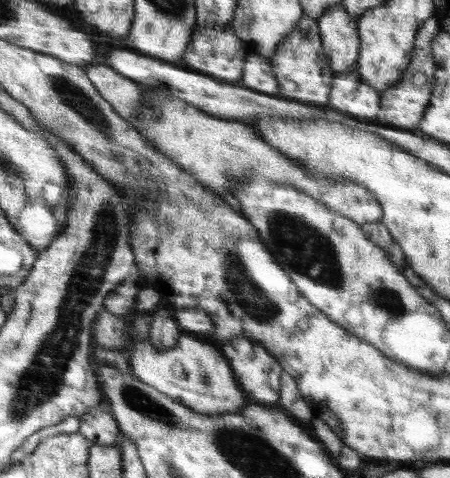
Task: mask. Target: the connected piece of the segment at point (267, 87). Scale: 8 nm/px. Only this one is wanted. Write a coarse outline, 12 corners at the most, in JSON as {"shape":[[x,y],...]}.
{"shape":[[250,52],[246,58],[244,87],[276,92],[269,58]]}

